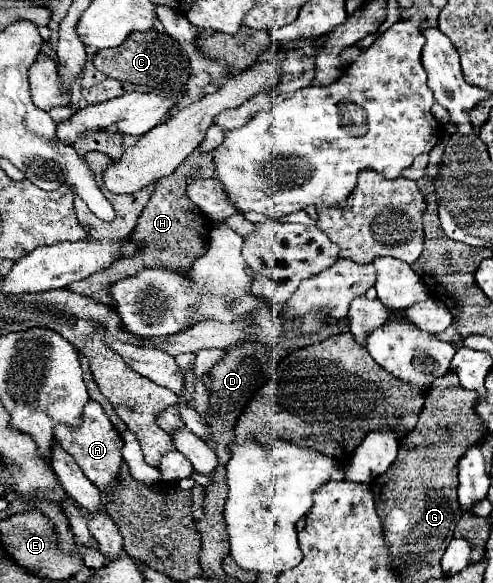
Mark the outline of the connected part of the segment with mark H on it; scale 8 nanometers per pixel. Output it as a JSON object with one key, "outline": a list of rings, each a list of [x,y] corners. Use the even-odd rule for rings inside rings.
{"outline":[[[196,148],[172,174],[160,178],[156,182],[154,194],[148,200],[146,208],[142,210],[136,228],[130,232],[130,242],[136,246],[134,254],[126,256],[118,256],[108,268],[90,274],[90,278],[72,282],[66,286],[66,290],[94,298],[96,302],[108,304],[108,306],[116,306],[110,288],[112,284],[116,284],[118,280],[124,280],[128,276],[136,276],[138,272],[146,270],[146,268],[172,268],[174,272],[180,274],[188,274],[194,266],[194,262],[208,252],[208,236],[210,230],[214,226],[214,222],[188,198],[186,188],[188,182],[194,178],[214,178],[214,156],[212,152],[202,152],[200,148]]]}

